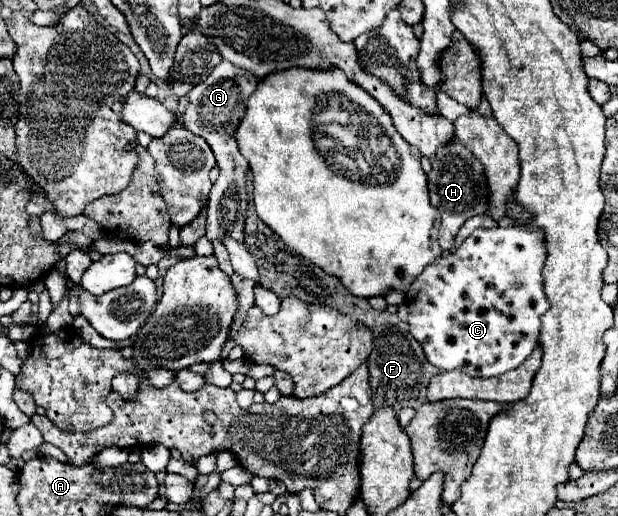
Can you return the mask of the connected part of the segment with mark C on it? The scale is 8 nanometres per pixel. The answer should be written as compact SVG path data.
M516 226L474 230L456 252L436 258L406 292L408 324L428 362L440 370L496 376L520 366L536 348L540 316L550 308L542 290L544 236Z

